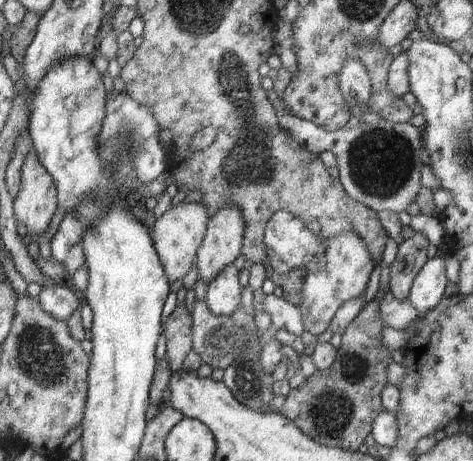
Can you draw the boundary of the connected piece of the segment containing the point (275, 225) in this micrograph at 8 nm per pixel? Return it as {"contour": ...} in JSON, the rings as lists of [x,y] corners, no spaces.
{"contour":[[[286,210],[275,212],[266,222],[264,243],[270,265],[278,273],[305,269],[300,313],[304,330],[315,336],[327,330],[333,315],[347,302],[361,296],[374,269],[365,241],[353,231],[321,238],[312,233],[300,218]]]}

